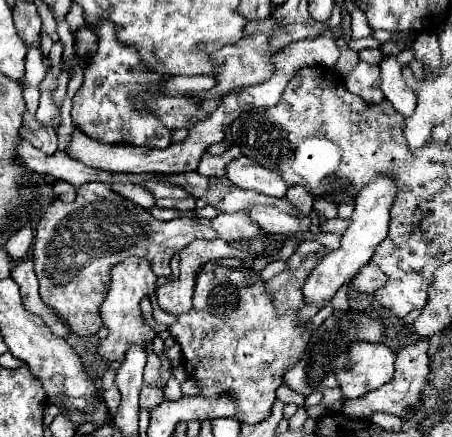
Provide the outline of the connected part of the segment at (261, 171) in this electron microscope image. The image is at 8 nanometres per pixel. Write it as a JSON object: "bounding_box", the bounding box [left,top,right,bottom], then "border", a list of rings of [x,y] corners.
{"bounding_box":[226,156,288,198],"border":[[[240,156],[226,166],[226,178],[232,180],[238,188],[256,190],[274,198],[284,198],[288,192],[288,186],[278,170],[264,168],[246,156]]]}

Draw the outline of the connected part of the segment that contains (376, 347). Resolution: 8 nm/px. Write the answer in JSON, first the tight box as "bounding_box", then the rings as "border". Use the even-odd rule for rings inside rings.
{"bounding_box":[336,342,396,398],"border":[[[354,342],[350,346],[348,368],[336,370],[336,380],[344,398],[360,398],[394,378],[396,354],[386,344]]]}

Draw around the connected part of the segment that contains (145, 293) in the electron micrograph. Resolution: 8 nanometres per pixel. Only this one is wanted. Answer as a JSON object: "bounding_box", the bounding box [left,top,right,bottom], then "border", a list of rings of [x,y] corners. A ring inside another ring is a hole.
{"bounding_box":[98,258,156,360],"border":[[[126,258],[124,262],[112,266],[112,282],[110,282],[110,290],[108,290],[108,296],[104,300],[104,304],[100,306],[100,316],[102,316],[102,322],[108,330],[108,336],[104,336],[100,340],[100,346],[98,346],[98,352],[106,358],[106,360],[122,360],[124,358],[124,352],[128,350],[130,344],[140,344],[140,346],[146,346],[148,342],[152,342],[156,338],[156,332],[142,324],[142,312],[140,312],[140,300],[142,298],[148,298],[154,294],[156,290],[156,274],[152,272],[150,264],[146,258]]]}

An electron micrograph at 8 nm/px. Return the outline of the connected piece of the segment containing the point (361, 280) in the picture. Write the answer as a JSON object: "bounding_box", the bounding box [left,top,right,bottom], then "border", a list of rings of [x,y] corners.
{"bounding_box":[354,264,388,294],"border":[[[366,264],[360,274],[356,274],[354,278],[354,290],[356,292],[364,292],[364,294],[372,294],[378,288],[382,288],[388,282],[388,276],[374,264]]]}

